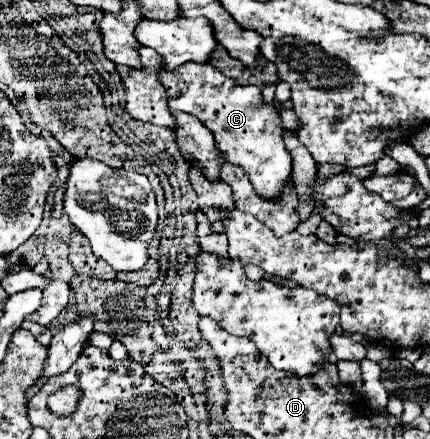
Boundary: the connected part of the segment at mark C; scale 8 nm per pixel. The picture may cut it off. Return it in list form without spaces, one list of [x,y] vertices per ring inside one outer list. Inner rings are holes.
[[[184,64],[180,72],[162,72],[162,84],[170,98],[170,108],[196,116],[216,138],[218,150],[230,164],[238,164],[248,172],[254,190],[276,202],[284,194],[284,186],[292,178],[292,154],[284,144],[284,128],[278,108],[266,102],[258,102],[258,86],[240,86],[236,80],[226,78],[218,68],[210,64]]]

